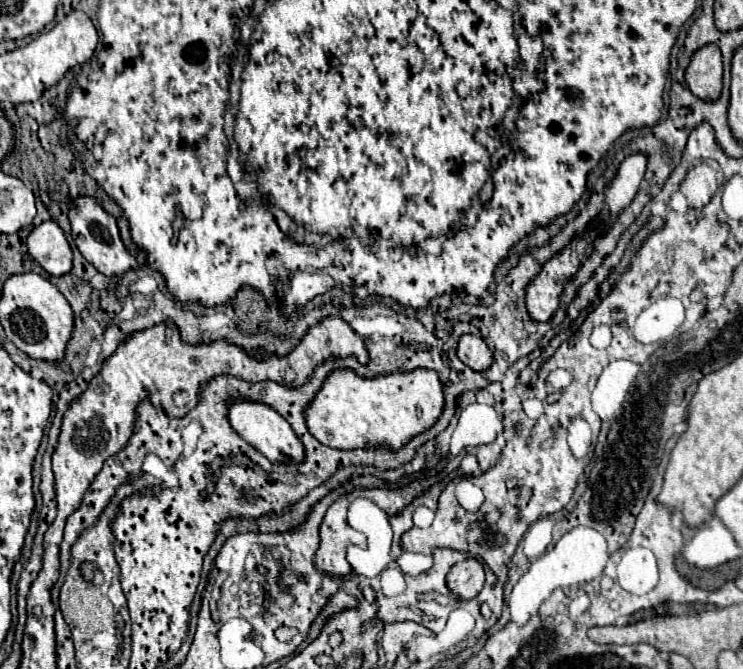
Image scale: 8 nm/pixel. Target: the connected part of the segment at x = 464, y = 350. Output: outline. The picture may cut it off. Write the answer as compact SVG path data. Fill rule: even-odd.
M463 335L457 345L459 359L473 371L485 371L493 363L493 353L481 337Z

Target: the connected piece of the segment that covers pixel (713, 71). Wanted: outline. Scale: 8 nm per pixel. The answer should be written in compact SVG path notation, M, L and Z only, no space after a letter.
M715 45L701 47L685 71L685 81L695 97L701 97L703 101L717 101L723 87L721 51Z

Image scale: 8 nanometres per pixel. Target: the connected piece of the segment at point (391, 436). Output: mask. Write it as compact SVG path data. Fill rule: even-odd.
M349 369L333 371L313 403L307 407L311 435L333 449L379 447L401 449L415 435L427 431L443 413L443 383L435 371L415 369L411 373L389 373L385 377L361 379Z

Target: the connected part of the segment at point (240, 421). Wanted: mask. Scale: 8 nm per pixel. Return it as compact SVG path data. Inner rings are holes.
M231 401L229 403L229 421L231 427L249 443L253 445L259 453L263 453L269 461L273 463L301 463L305 459L305 447L301 439L295 435L291 425L271 407L263 403L253 403L253 401Z

